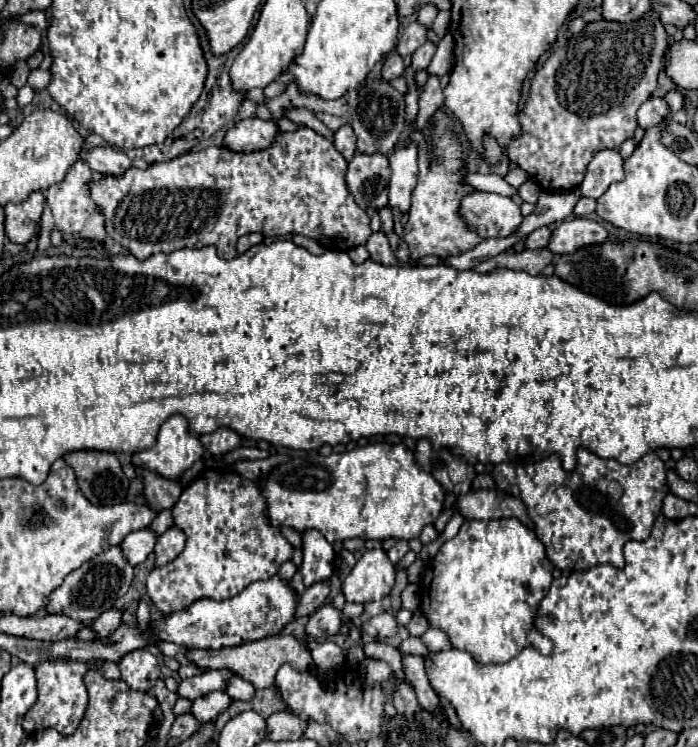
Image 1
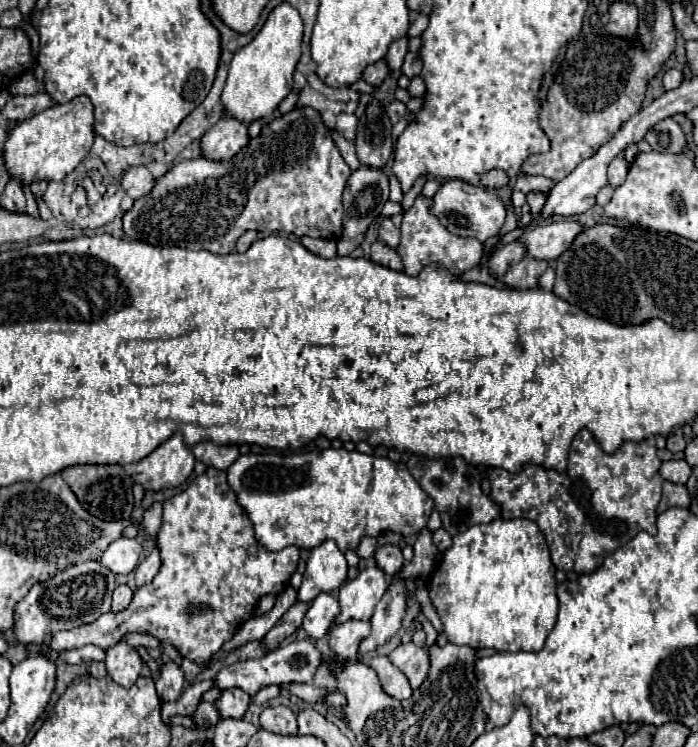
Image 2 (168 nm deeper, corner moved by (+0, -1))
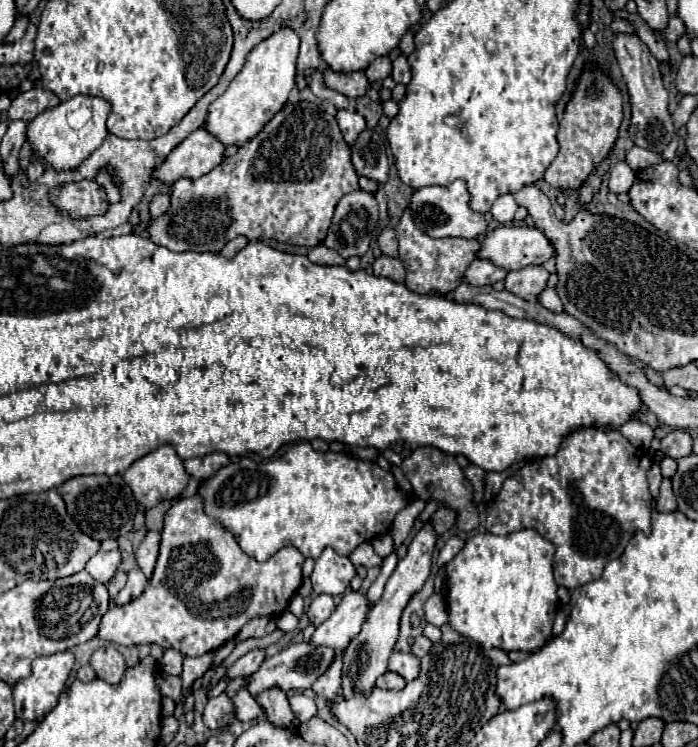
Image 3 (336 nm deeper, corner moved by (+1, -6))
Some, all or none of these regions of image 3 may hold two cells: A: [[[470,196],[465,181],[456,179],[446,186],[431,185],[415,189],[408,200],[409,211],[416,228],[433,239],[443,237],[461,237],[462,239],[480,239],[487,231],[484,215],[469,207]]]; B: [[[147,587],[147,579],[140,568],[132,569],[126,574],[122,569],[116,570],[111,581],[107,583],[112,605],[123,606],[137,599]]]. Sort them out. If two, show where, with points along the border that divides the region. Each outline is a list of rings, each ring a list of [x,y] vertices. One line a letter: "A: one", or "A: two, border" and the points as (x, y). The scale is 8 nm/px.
A: one
B: two, border (127, 574), (123, 587), (114, 596), (112, 601)

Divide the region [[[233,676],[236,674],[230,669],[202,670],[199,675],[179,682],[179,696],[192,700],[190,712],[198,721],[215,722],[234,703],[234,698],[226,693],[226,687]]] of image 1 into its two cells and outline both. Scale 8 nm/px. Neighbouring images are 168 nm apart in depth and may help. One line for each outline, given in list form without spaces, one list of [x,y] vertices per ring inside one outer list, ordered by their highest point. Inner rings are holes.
[[[206,669],[199,675],[184,679],[179,682],[179,696],[195,700],[204,697],[207,693],[226,690],[229,681],[236,676],[230,669]]]
[[[226,690],[207,693],[204,697],[192,700],[193,705],[190,710],[198,721],[202,723],[215,722],[222,713],[229,710],[234,703],[234,698],[230,697]]]

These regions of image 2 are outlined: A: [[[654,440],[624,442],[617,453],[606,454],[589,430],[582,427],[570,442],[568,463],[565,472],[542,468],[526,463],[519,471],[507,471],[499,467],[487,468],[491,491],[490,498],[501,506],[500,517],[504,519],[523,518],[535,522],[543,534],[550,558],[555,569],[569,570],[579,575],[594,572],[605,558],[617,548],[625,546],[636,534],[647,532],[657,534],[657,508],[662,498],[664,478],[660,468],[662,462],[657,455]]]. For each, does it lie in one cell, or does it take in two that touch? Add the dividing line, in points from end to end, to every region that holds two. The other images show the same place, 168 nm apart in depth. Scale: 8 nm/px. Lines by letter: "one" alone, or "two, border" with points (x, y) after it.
A: one

